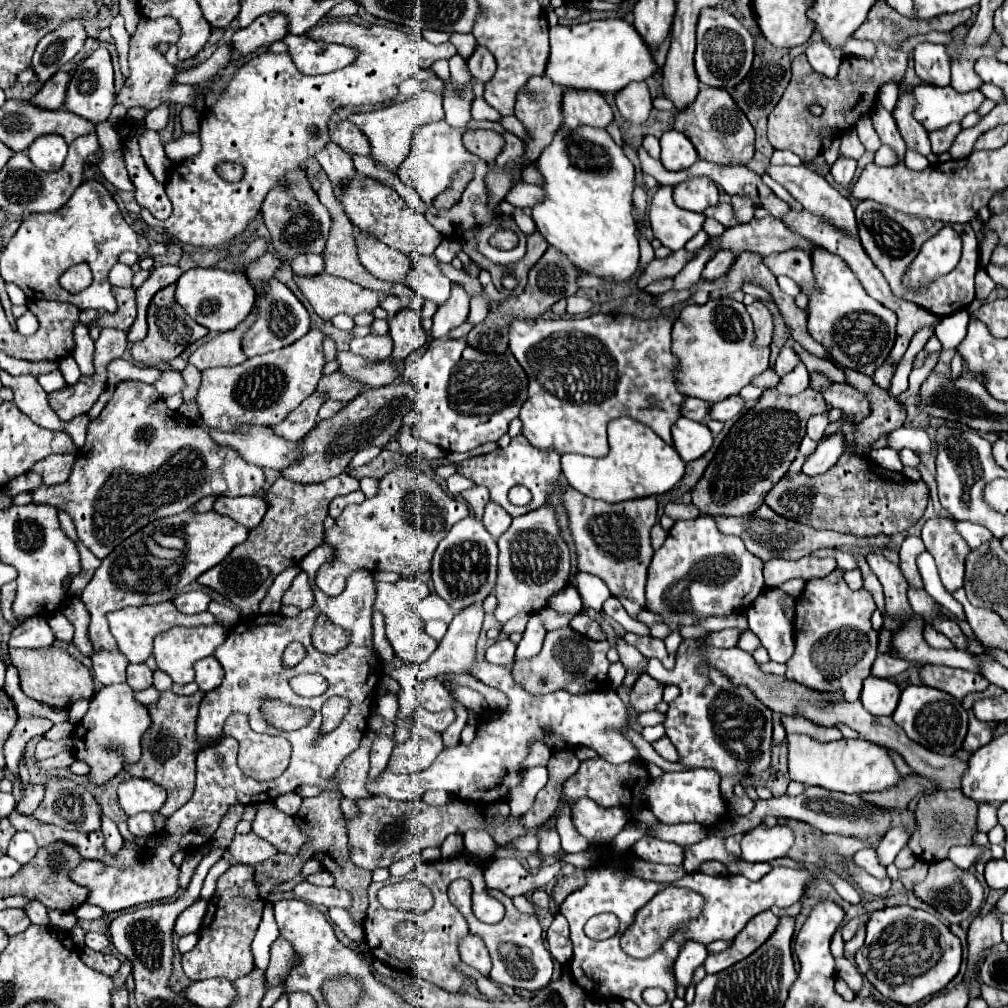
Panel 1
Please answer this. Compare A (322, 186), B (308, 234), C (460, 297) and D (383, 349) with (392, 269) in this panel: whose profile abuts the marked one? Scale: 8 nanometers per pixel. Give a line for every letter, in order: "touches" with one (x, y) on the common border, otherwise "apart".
A: touches (370, 271)
B: apart
C: apart
D: apart

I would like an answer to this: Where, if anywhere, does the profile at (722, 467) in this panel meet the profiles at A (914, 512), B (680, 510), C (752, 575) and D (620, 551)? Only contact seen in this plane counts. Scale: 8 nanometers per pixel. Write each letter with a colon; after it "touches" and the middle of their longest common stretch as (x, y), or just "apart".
A: touches (773, 486)
B: touches (696, 506)
C: touches (708, 514)
D: apart

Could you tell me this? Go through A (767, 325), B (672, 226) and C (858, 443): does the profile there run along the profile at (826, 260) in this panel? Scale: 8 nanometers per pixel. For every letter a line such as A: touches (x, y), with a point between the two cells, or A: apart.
A: apart
B: apart
C: touches (855, 369)

